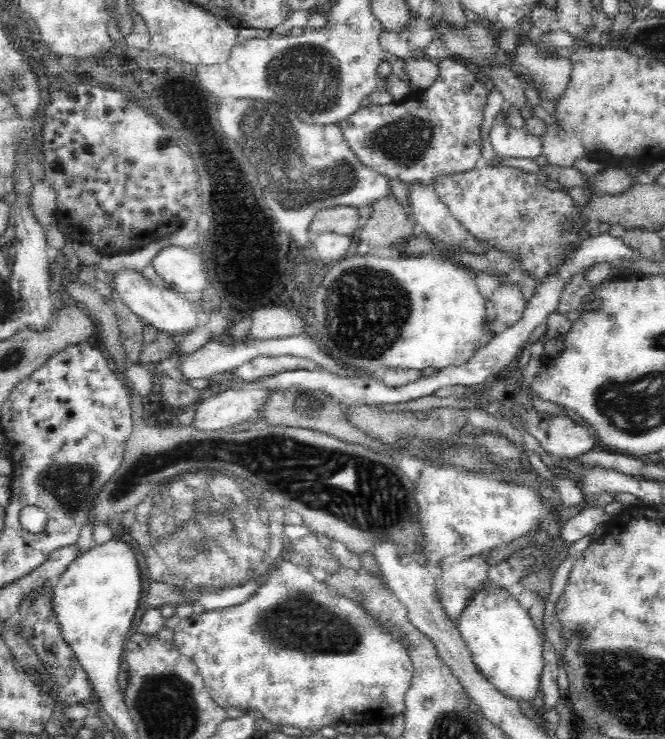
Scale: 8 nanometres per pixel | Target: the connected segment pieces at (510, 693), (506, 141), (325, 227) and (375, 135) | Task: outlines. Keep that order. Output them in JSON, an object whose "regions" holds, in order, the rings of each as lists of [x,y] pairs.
{"regions":[[[[488,584],[468,604],[457,627],[473,664],[481,676],[492,683],[493,688],[498,688],[500,693],[514,702],[530,702],[536,696],[544,664],[542,652],[546,647],[542,634],[534,627],[527,607],[522,606],[510,592]]],[[[494,122],[489,132],[490,142],[494,152],[500,159],[508,158],[536,158],[541,154],[542,141],[532,135],[522,126],[510,127],[506,123]]],[[[335,206],[321,210],[311,220],[312,242],[322,232],[332,232],[348,237],[358,235],[358,219],[358,209],[351,206]]],[[[447,57],[438,64],[436,82],[411,100],[402,100],[387,105],[360,107],[344,121],[340,121],[341,138],[365,168],[372,169],[388,178],[399,178],[412,186],[427,186],[434,189],[434,182],[442,176],[472,170],[482,164],[480,125],[484,120],[486,96],[489,90],[454,57]]]]}

